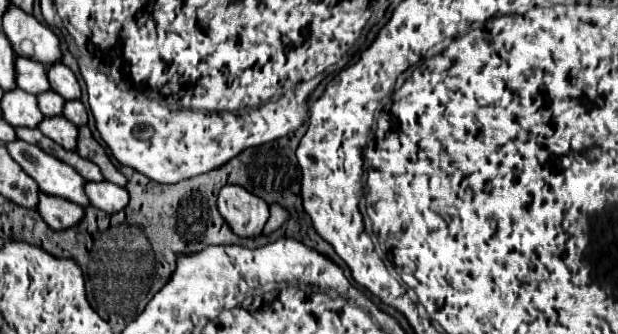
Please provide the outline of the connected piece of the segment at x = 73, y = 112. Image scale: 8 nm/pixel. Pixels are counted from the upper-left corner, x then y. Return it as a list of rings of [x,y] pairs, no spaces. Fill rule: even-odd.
[[[67,101],[65,103],[65,117],[77,127],[87,125],[87,111],[81,101]]]

